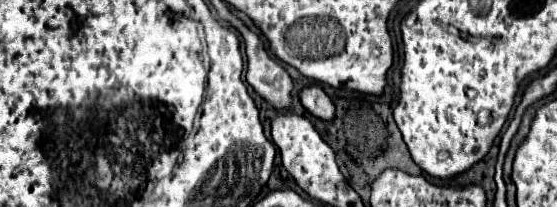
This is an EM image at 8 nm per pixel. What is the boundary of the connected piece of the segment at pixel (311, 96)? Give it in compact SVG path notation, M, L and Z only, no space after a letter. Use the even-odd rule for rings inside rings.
M308 86L308 88L304 88L300 92L300 102L316 118L320 118L324 122L332 122L334 120L334 114L336 114L334 102L326 96L326 92L320 86Z

